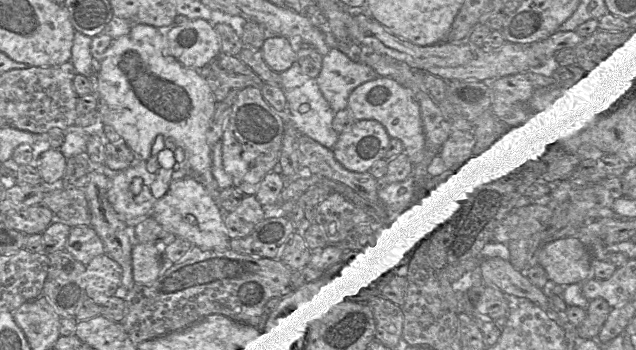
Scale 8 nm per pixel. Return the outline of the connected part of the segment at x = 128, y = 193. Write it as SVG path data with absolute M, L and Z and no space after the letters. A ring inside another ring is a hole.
M158 136L152 146L151 156L147 160L141 160L136 166L130 166L119 171L112 179L108 190L108 201L128 226L135 226L138 222L151 216L156 202L162 198L171 183L188 176L192 176L184 151L175 147L172 151L176 163L172 169L163 169L158 163L158 153L165 148L164 138Z

